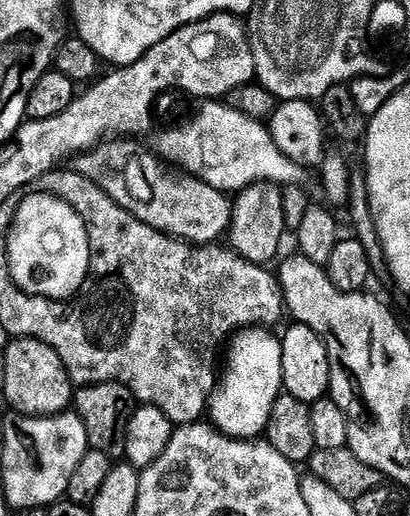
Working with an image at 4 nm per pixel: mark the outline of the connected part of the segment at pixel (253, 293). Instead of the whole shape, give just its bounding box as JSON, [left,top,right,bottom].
[64,179,284,426]

